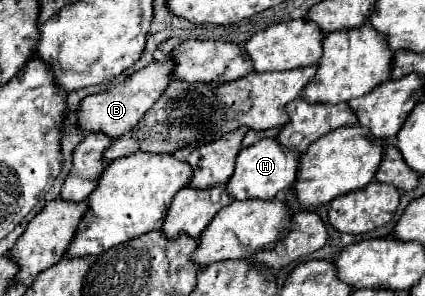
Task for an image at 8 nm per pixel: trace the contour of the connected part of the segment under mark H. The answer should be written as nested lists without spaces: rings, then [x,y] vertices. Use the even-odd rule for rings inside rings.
[[[276,138],[258,140],[252,146],[240,150],[240,154],[236,158],[234,176],[228,182],[228,192],[230,192],[230,196],[234,196],[234,200],[248,200],[248,198],[270,200],[278,192],[290,188],[296,182],[298,162],[300,162],[300,154],[278,144]]]

